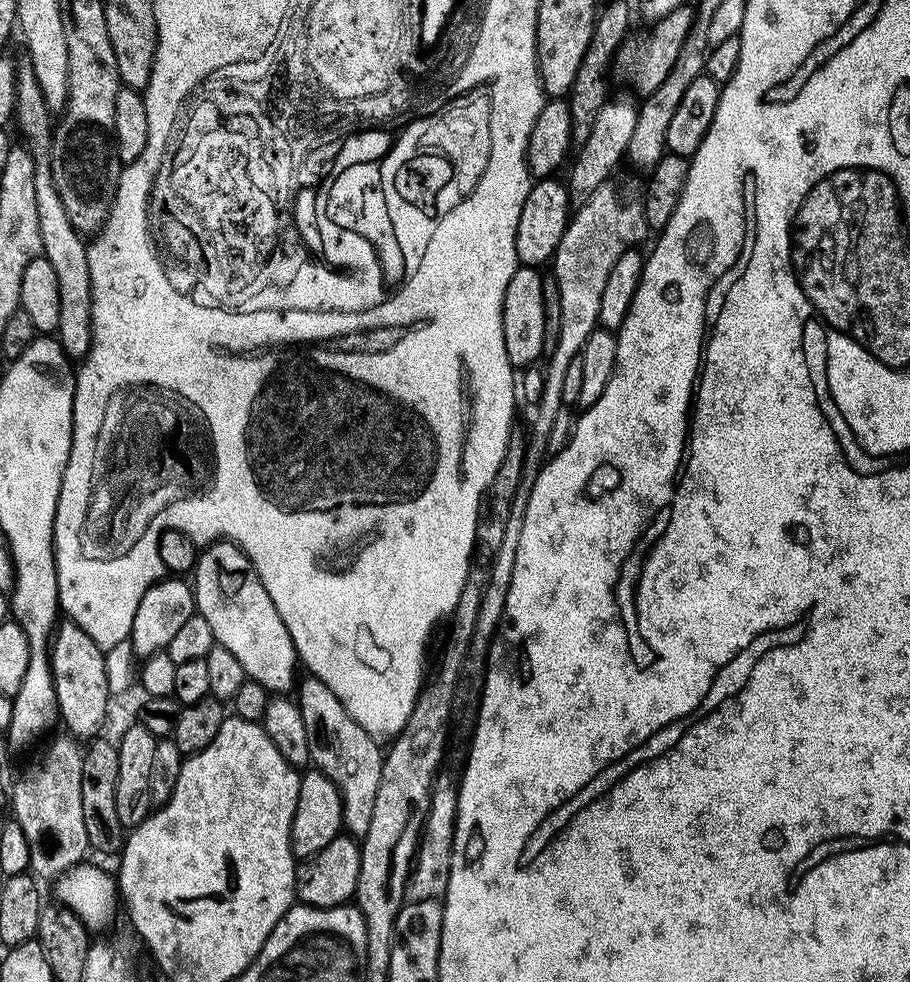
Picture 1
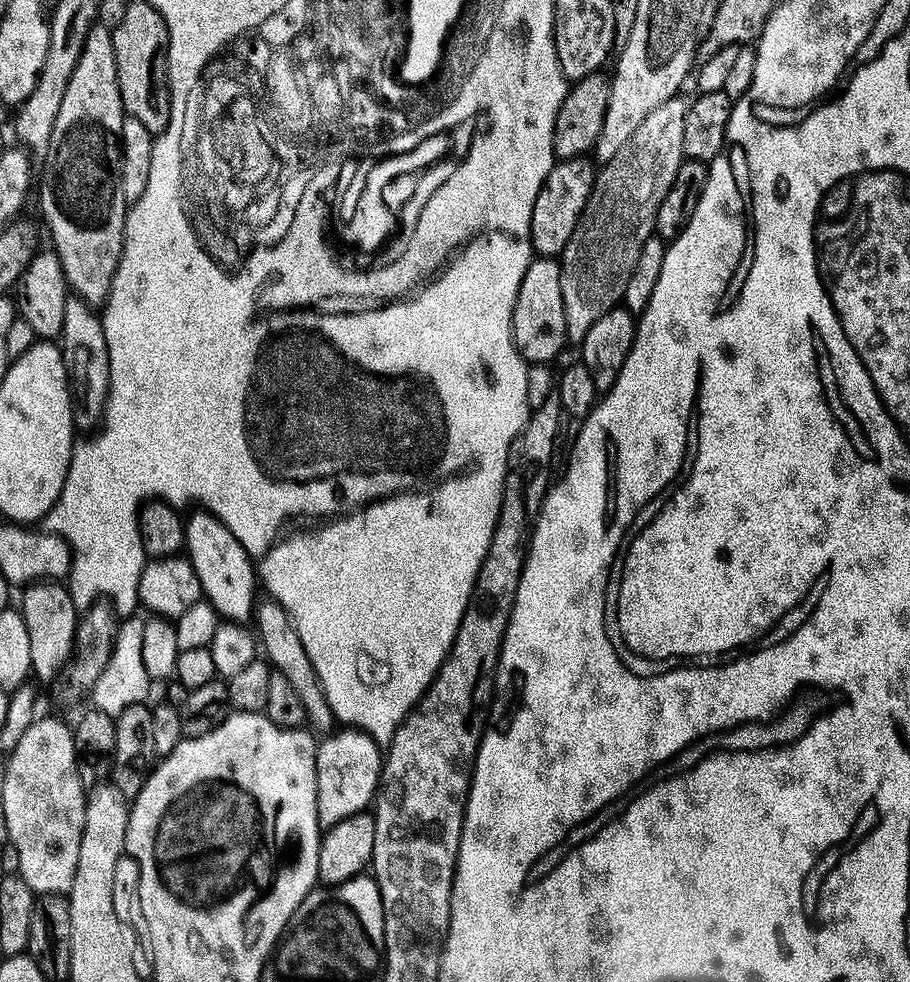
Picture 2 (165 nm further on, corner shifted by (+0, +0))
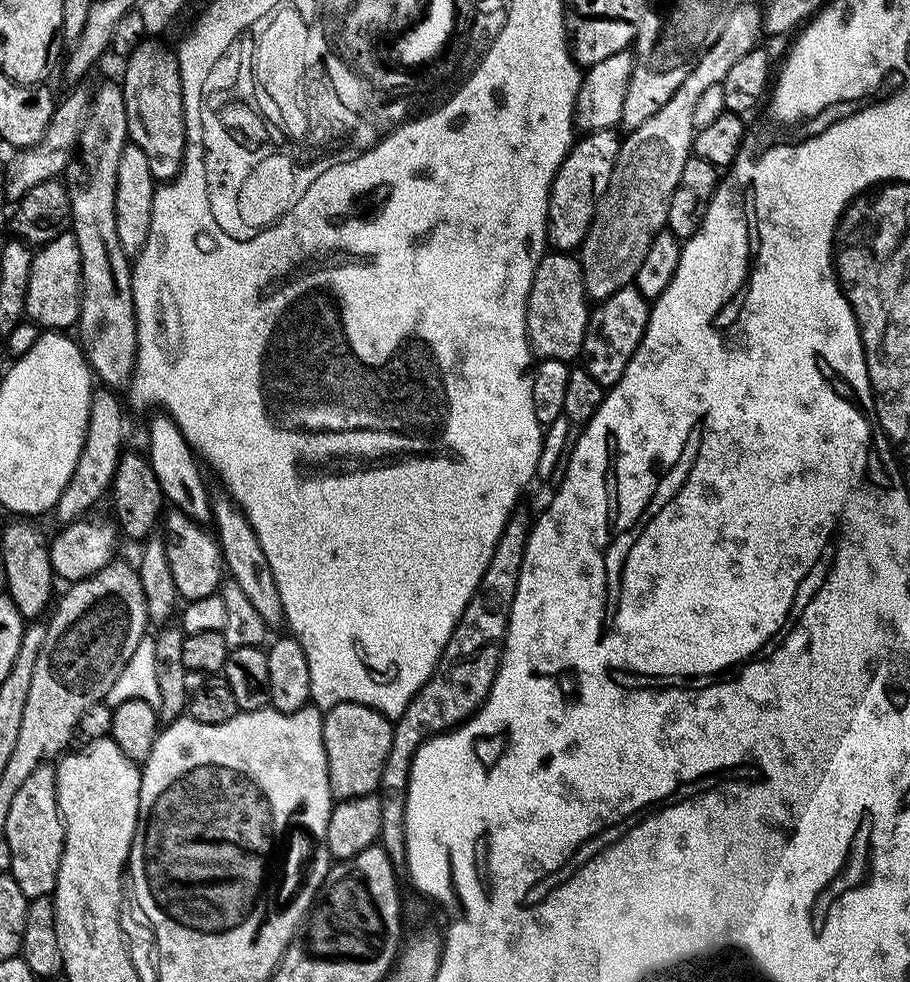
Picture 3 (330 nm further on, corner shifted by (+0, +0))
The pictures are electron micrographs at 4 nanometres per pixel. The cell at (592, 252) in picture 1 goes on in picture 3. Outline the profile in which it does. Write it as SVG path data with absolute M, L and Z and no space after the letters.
M742 2L726 18L726 26L722 26L722 34L718 34L718 42L710 46L700 56L700 60L690 70L690 74L678 86L678 90L665 104L642 122L642 126L631 129L623 137L620 145L620 153L616 159L616 171L613 172L608 189L596 206L596 216L588 227L588 233L583 244L578 249L578 259L584 266L584 289L588 291L593 301L605 300L610 294L614 294L619 288L627 288L635 281L638 266L642 266L642 258L646 258L646 250L650 250L650 242L659 232L665 231L668 222L668 207L670 198L674 194L674 186L678 186L678 178L682 174L682 166L686 166L690 153L694 148L694 106L699 98L710 86L723 84L726 74L730 74L730 66L742 58L742 54L749 52L751 48L757 47L756 40L762 36L762 12L759 7L748 2Z

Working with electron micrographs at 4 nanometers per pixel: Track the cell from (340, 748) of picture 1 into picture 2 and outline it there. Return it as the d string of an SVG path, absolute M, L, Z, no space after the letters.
M264 598L255 605L255 620L254 635L262 649L263 659L290 681L291 688L302 701L302 710L306 710L307 727L316 734L331 733L337 727L337 718L332 712L322 682L318 678L318 670L314 670L314 662L310 662L310 654L306 654L306 646L302 646L302 638L298 638L298 630L290 614L286 614L286 610L278 601Z

